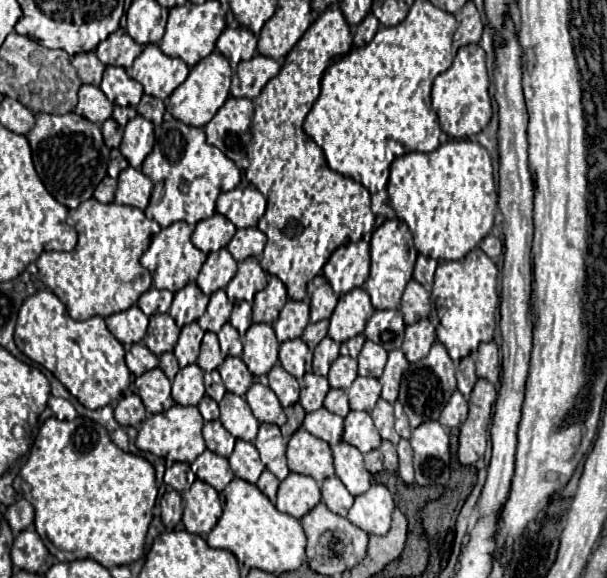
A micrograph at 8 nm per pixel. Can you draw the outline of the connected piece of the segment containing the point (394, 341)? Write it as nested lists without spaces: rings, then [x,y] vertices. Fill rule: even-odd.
[[[385,309],[385,311],[375,311],[373,317],[367,321],[365,337],[387,351],[393,351],[401,347],[403,331],[405,331],[405,323],[401,311]]]

